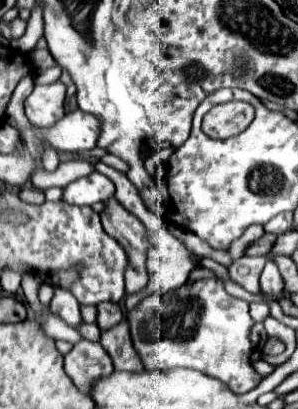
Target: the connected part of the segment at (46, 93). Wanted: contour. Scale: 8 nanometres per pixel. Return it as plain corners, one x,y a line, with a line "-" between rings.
61,80
49,86
35,86
25,100
25,116
33,126
53,126
65,114
63,102
65,84

